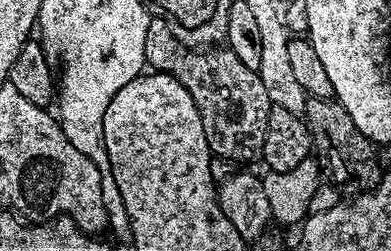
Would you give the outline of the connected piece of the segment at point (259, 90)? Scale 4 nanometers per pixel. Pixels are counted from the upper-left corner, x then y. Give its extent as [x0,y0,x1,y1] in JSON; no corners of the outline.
[145,16,272,164]

